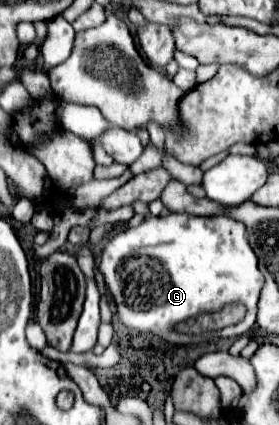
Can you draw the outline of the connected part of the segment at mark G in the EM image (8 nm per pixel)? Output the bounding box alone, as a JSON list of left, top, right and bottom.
[99,215,263,345]

